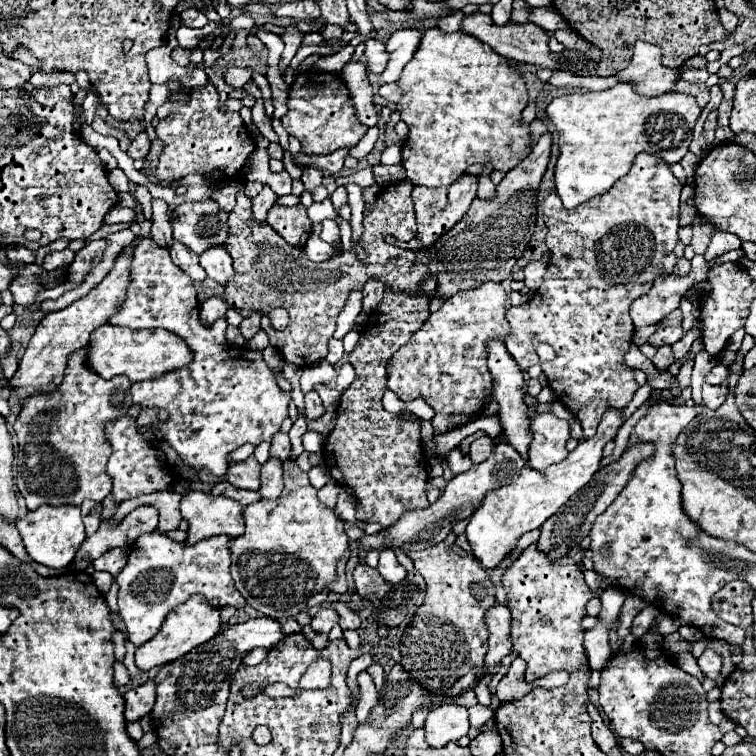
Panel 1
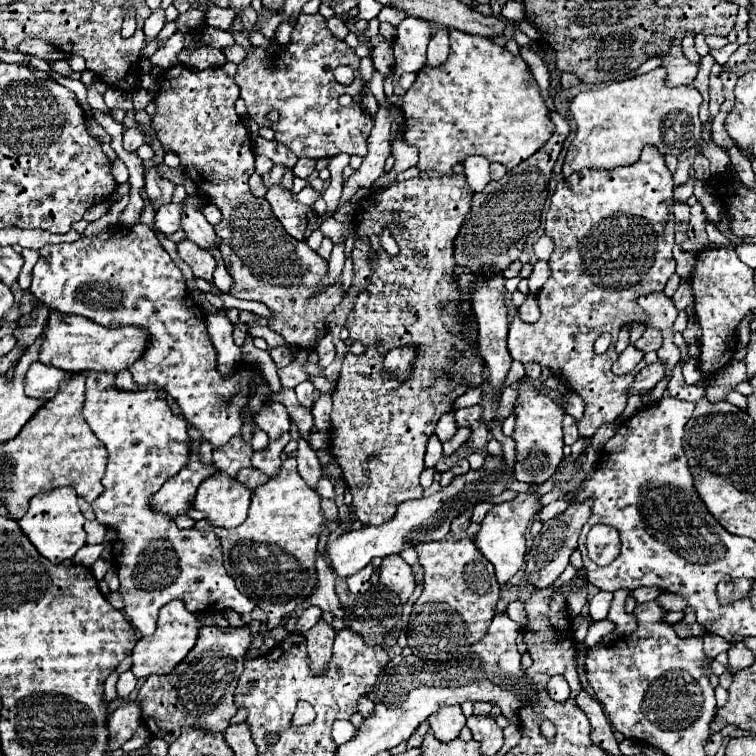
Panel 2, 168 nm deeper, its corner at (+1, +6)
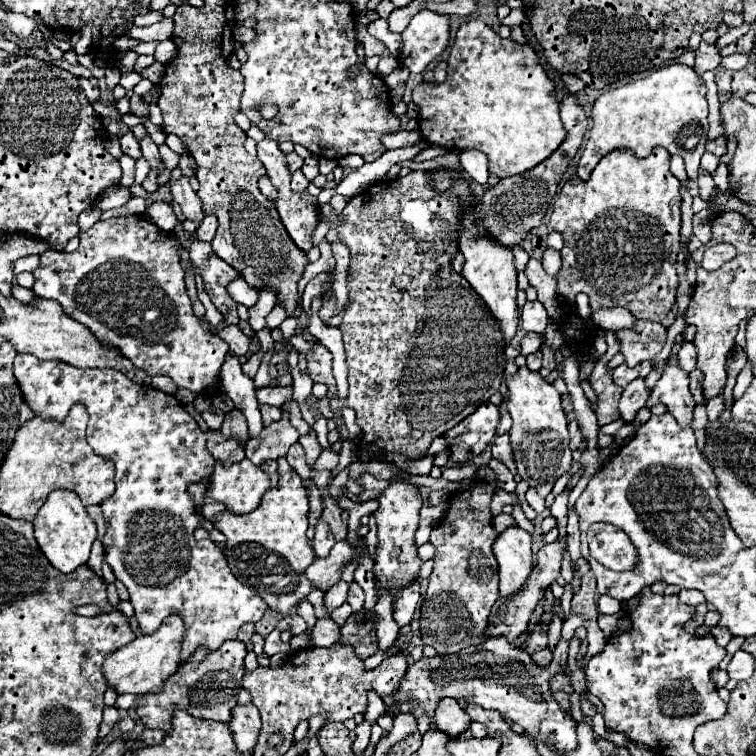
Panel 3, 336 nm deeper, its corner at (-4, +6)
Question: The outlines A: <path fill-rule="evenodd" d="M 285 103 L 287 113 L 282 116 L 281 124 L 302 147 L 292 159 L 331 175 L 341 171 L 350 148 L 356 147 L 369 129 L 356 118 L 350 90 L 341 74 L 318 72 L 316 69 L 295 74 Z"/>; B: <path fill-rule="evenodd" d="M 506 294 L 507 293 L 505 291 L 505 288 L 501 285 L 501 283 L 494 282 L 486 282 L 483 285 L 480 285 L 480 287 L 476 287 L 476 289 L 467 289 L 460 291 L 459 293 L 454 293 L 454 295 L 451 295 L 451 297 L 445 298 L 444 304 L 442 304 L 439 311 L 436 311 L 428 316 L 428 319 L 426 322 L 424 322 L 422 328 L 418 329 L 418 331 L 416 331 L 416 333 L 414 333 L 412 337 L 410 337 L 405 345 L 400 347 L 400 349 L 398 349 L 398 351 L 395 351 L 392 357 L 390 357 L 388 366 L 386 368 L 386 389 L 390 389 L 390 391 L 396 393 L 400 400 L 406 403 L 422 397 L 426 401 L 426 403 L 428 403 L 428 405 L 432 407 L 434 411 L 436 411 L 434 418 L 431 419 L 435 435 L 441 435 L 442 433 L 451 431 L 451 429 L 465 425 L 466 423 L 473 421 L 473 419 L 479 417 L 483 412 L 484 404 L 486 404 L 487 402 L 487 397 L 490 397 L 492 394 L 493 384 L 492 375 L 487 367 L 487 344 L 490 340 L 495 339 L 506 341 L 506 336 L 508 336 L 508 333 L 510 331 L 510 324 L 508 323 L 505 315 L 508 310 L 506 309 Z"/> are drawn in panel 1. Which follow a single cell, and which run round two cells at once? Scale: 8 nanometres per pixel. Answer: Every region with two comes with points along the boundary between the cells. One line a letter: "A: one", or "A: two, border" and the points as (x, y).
A: two, border (349, 148), (337, 148), (327, 154), (299, 152)
B: one

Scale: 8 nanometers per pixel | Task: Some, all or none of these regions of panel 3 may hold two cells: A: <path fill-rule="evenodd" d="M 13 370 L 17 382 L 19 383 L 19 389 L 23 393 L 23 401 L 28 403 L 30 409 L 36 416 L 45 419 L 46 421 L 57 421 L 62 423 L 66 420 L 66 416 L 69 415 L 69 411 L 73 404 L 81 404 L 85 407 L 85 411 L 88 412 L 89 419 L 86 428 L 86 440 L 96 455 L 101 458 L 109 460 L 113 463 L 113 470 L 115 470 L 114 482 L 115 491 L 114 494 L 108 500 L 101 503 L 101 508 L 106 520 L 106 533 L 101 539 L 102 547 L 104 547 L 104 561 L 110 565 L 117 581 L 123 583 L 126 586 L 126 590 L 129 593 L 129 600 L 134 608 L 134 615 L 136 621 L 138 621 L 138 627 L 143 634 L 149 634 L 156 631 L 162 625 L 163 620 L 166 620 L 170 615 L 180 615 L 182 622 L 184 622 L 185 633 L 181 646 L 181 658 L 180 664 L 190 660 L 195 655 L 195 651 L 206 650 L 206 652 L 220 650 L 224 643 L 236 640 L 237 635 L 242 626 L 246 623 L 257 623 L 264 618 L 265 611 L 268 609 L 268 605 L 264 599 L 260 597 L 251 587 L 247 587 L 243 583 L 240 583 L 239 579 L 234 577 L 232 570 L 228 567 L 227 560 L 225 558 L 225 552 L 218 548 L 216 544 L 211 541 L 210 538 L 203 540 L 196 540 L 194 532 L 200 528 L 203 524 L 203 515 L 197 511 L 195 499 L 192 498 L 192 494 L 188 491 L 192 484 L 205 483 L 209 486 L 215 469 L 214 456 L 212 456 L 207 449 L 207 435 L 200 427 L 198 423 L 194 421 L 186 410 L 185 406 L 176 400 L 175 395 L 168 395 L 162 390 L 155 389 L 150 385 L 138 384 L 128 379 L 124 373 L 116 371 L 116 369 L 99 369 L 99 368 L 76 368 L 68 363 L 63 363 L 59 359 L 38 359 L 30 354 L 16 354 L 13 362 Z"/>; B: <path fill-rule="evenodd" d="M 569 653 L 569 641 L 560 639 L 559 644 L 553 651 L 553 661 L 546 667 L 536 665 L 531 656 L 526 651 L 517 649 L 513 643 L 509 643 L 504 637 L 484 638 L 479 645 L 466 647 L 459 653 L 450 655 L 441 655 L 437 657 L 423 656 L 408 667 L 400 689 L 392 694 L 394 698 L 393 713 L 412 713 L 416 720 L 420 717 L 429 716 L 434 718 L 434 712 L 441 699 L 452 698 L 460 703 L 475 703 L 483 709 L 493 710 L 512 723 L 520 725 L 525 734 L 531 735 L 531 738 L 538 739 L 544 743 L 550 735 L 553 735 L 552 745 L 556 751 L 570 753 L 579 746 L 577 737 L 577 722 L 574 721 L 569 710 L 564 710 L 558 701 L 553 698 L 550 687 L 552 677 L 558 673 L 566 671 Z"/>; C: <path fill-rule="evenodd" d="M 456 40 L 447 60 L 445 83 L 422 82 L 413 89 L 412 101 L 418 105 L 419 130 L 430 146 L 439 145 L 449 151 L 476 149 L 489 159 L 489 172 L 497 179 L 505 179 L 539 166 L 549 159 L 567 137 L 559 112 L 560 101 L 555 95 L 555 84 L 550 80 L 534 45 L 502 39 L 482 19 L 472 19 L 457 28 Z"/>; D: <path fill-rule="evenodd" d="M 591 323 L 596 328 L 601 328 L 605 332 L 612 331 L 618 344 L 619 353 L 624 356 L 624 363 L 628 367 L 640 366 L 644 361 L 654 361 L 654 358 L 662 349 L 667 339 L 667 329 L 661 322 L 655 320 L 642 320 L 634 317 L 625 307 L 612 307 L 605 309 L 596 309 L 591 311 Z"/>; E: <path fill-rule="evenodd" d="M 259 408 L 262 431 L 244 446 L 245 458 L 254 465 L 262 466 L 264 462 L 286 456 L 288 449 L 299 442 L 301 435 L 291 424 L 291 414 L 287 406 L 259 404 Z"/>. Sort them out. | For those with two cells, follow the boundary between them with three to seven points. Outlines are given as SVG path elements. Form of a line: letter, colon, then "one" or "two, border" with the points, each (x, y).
A: one
B: one
C: one
D: two, border (637, 318), (630, 326), (617, 328), (613, 332)
E: two, border (280, 407), (280, 417), (263, 427)

